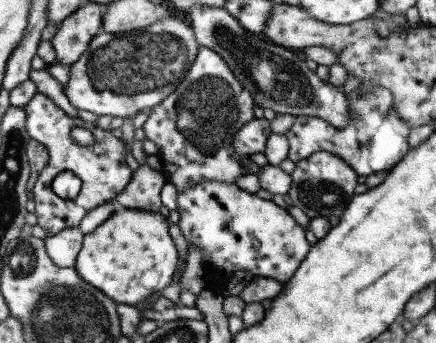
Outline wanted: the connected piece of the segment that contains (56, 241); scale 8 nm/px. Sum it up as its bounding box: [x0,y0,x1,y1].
[46,227,85,268]

